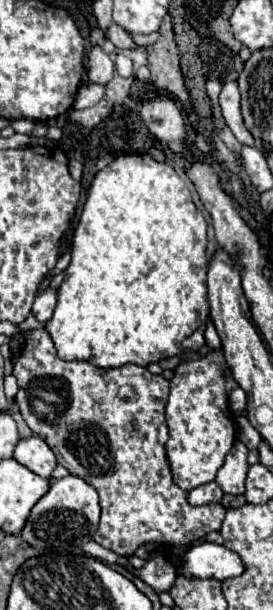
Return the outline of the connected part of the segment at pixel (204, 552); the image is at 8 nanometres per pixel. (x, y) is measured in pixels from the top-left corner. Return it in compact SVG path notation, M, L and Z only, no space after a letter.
M197 544L183 556L183 566L179 570L191 578L215 578L227 580L241 576L245 572L245 564L237 552L231 552L219 544Z

